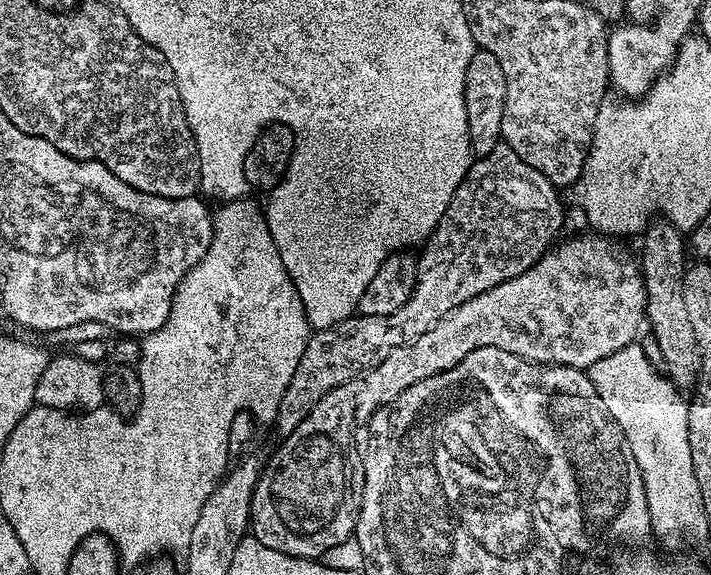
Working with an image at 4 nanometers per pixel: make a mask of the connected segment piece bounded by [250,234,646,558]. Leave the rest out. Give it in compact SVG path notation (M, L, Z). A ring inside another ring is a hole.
M590 235L592 236L580 236L577 240L568 240L561 248L559 246L553 247L545 252L543 258L537 264L532 265L530 271L518 274L518 278L504 280L498 286L470 298L470 302L458 306L451 314L442 317L430 330L426 330L426 334L419 336L413 344L403 344L398 350L394 350L394 354L390 354L390 358L386 358L386 362L382 362L377 368L372 368L369 372L364 373L361 379L351 380L327 392L314 406L314 410L310 410L307 418L290 435L283 437L282 443L284 445L269 458L268 464L266 460L263 465L260 479L256 481L256 488L252 492L251 535L255 536L258 542L262 542L262 546L270 546L270 550L278 550L282 554L290 554L291 556L307 556L309 558L323 557L323 552L328 552L331 548L336 548L339 544L346 543L347 540L349 543L353 539L356 530L358 514L362 506L362 490L364 489L364 474L361 461L358 459L358 444L356 448L356 427L359 424L361 427L362 422L368 421L382 406L394 402L394 398L398 398L398 394L402 394L402 390L410 390L410 386L414 386L414 382L422 382L434 374L442 374L442 370L450 370L450 366L462 362L462 358L466 358L466 354L470 354L479 348L494 346L495 348L506 350L510 354L518 354L523 360L533 360L536 364L567 364L569 368L586 370L594 362L598 362L598 358L606 358L610 354L614 354L614 350L622 350L626 345L633 343L637 339L636 331L639 330L640 324L642 328L646 320L644 277L641 276L639 267L633 261L631 264L628 260L620 261L616 257L616 252L612 249L611 242L608 241L611 239L607 235Z

